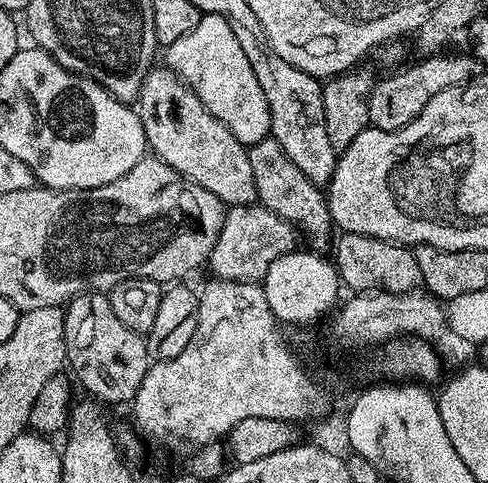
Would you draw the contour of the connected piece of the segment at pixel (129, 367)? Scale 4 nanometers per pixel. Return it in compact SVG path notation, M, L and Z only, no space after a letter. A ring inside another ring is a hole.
M87 291L70 300L64 307L62 328L66 361L69 370L74 370L73 378L78 378L94 394L91 396L103 404L129 404L134 400L152 360L145 338L139 332L128 329L128 325L112 313L109 298L97 291Z

